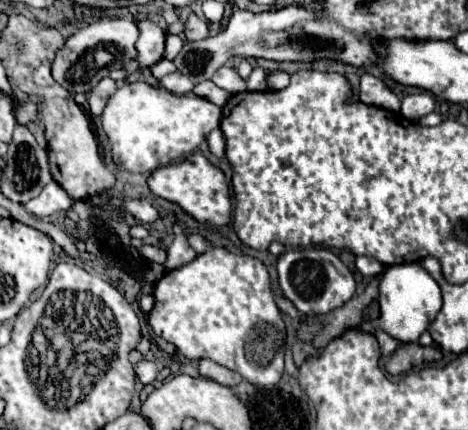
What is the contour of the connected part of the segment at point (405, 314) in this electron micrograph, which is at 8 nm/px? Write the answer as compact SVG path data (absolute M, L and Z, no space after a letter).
M418 263L388 267L380 281L378 301L380 301L380 317L370 323L360 323L358 329L372 335L380 329L392 335L392 339L396 339L398 343L416 343L420 335L430 327L432 319L436 319L442 307L442 295L438 283Z

